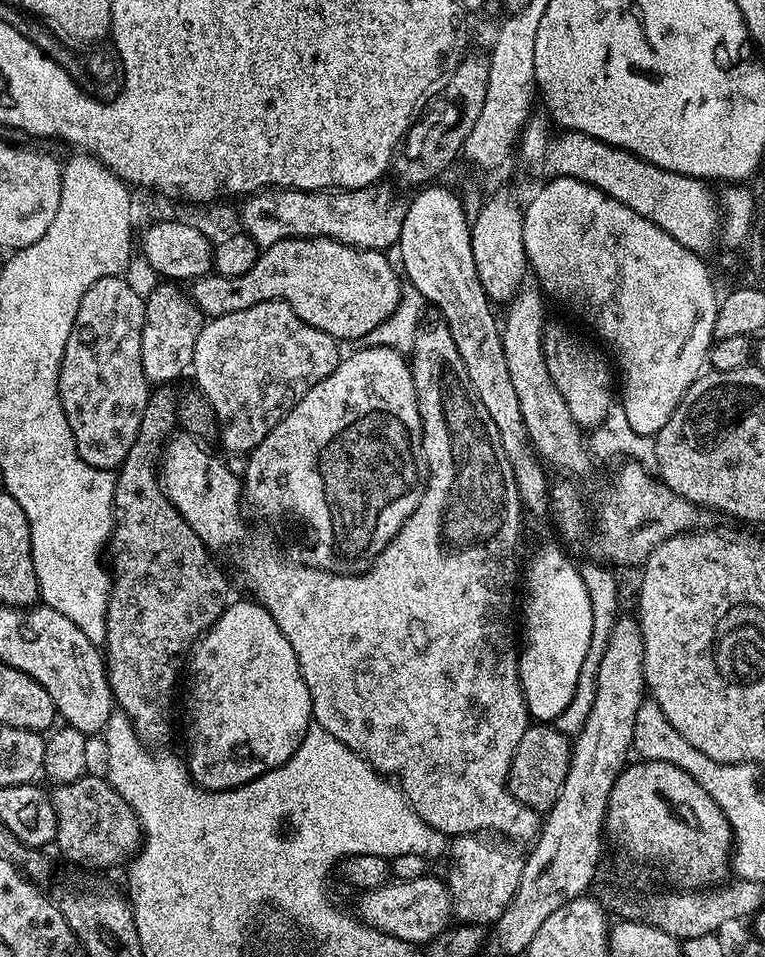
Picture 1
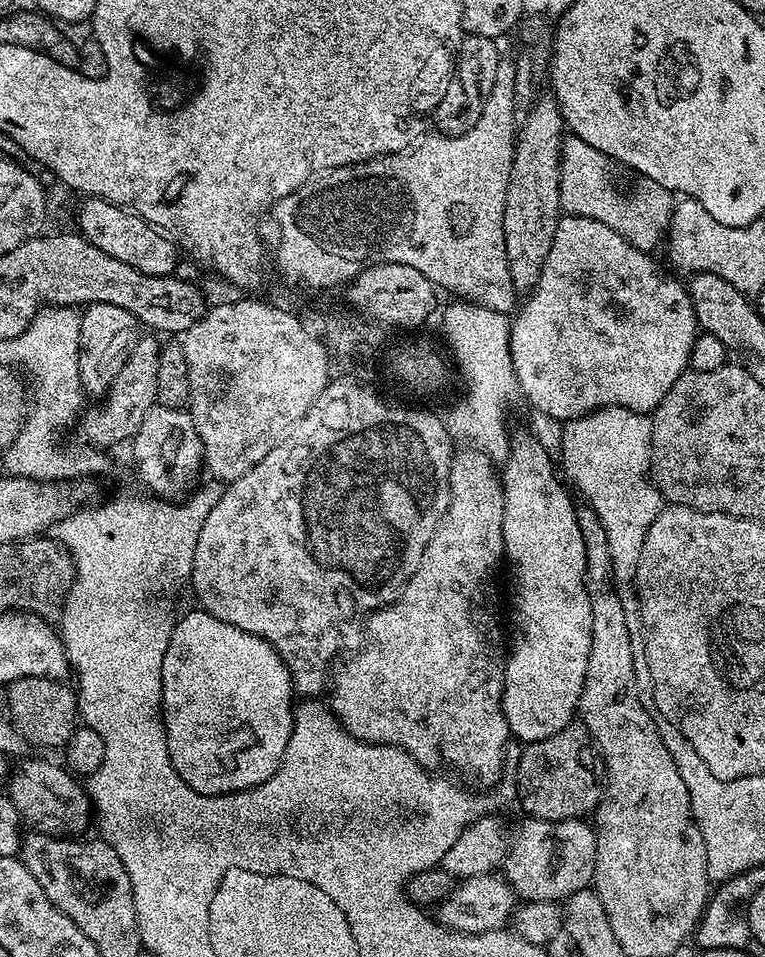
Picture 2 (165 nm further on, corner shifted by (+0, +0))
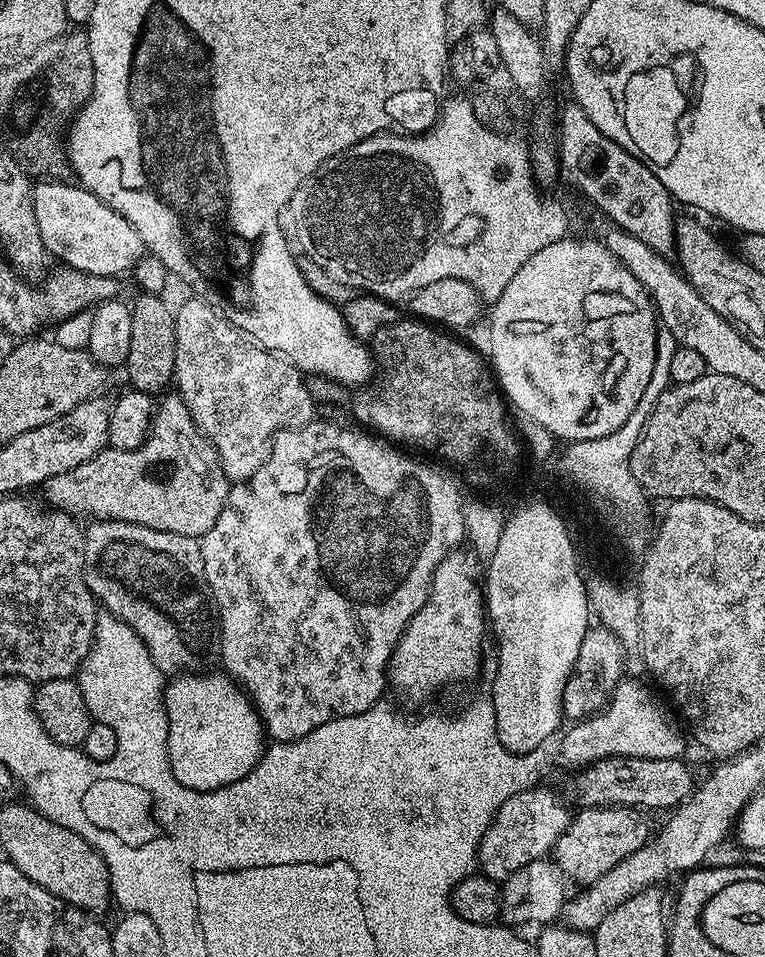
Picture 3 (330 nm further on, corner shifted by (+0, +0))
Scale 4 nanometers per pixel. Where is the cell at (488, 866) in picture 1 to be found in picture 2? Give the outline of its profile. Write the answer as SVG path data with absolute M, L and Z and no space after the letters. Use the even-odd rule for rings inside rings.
M583 819L574 820L533 820L524 821L510 836L508 852L502 863L502 875L521 901L534 902L567 901L576 892L583 892L593 883L596 875L596 829Z

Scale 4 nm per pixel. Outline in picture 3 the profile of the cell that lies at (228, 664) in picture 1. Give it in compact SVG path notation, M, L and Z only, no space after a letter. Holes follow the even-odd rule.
M223 671L207 672L173 675L164 690L170 770L195 792L218 790L246 778L266 747L264 725L247 692Z

